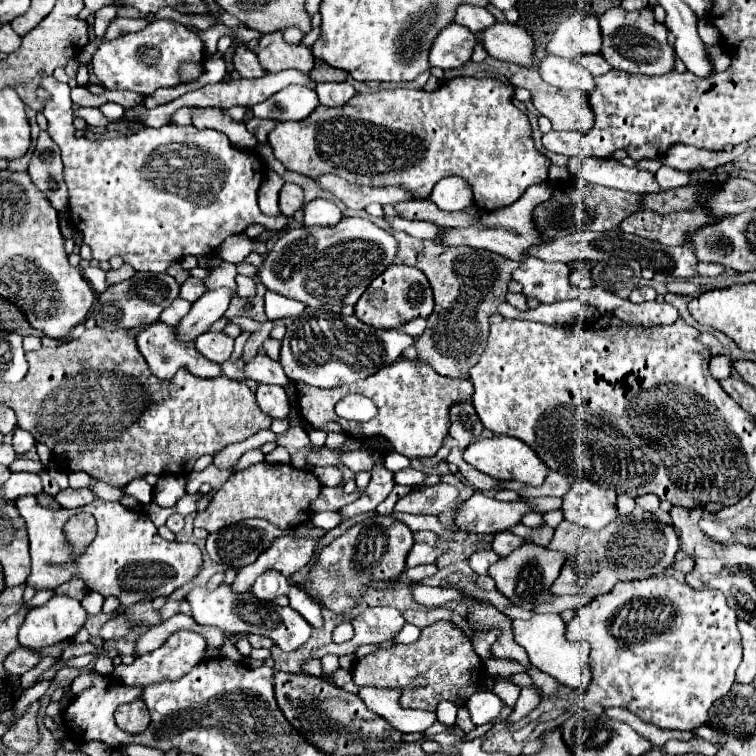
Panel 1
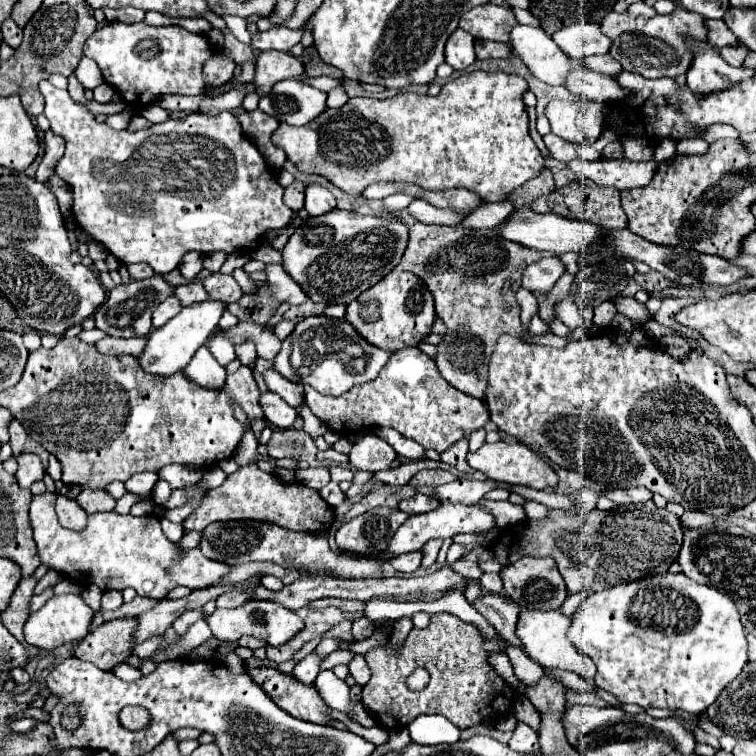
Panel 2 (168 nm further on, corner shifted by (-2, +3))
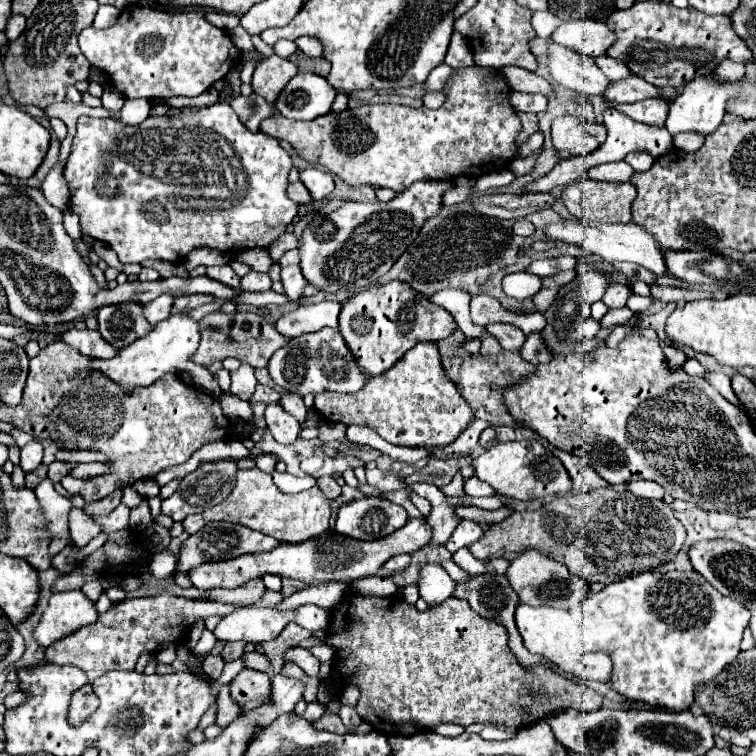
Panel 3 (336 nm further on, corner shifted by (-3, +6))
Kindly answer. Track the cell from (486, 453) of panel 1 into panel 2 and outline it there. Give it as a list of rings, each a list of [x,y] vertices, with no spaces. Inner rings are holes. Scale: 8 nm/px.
[[[519,441],[485,443],[477,453],[467,455],[467,463],[475,471],[485,473],[489,479],[503,481],[503,483],[509,483],[509,485],[525,485],[525,487],[543,491],[543,489],[553,489],[559,483],[559,477],[551,469],[551,465],[541,455],[537,455],[535,451],[531,451],[527,445],[523,445]]]

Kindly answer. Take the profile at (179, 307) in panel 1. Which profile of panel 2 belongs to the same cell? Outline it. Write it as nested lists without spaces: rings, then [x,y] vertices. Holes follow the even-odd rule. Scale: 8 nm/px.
[[[169,295],[163,303],[159,303],[159,305],[153,309],[153,327],[165,325],[165,323],[167,323],[169,319],[173,319],[179,311],[181,311],[179,301],[177,301],[173,295]]]

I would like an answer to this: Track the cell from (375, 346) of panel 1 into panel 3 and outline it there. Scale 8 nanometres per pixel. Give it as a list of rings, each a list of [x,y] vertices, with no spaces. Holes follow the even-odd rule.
[[[324,328],[314,334],[302,334],[294,340],[288,340],[288,344],[282,346],[270,358],[268,370],[270,370],[272,380],[280,388],[284,388],[288,392],[296,392],[300,396],[318,394],[318,392],[326,392],[326,390],[352,394],[368,382],[368,374],[364,374],[360,370],[356,358],[352,358],[352,352],[348,350],[348,344],[344,342],[344,338],[340,334],[340,330],[334,330],[334,328]]]

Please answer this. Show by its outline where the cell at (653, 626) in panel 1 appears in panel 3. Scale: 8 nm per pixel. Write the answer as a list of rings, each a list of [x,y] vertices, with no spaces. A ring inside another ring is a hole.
[[[648,572],[624,578],[590,594],[582,602],[578,644],[584,652],[606,652],[612,658],[610,688],[628,700],[644,700],[666,710],[688,710],[694,704],[696,690],[708,686],[724,666],[740,654],[742,634],[748,626],[750,612],[744,604],[722,596],[698,572]]]

